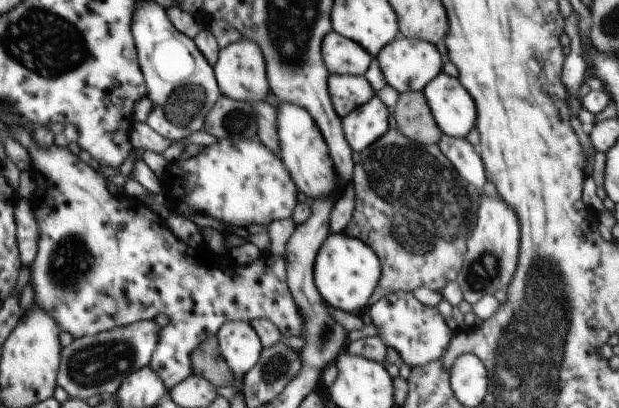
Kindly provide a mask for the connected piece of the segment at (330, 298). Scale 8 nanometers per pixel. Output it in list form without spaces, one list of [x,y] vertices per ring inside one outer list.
[[[346,232],[330,234],[323,242],[313,271],[316,288],[327,304],[334,309],[352,314],[362,314],[366,310],[382,272],[379,256],[373,248],[348,236]]]

